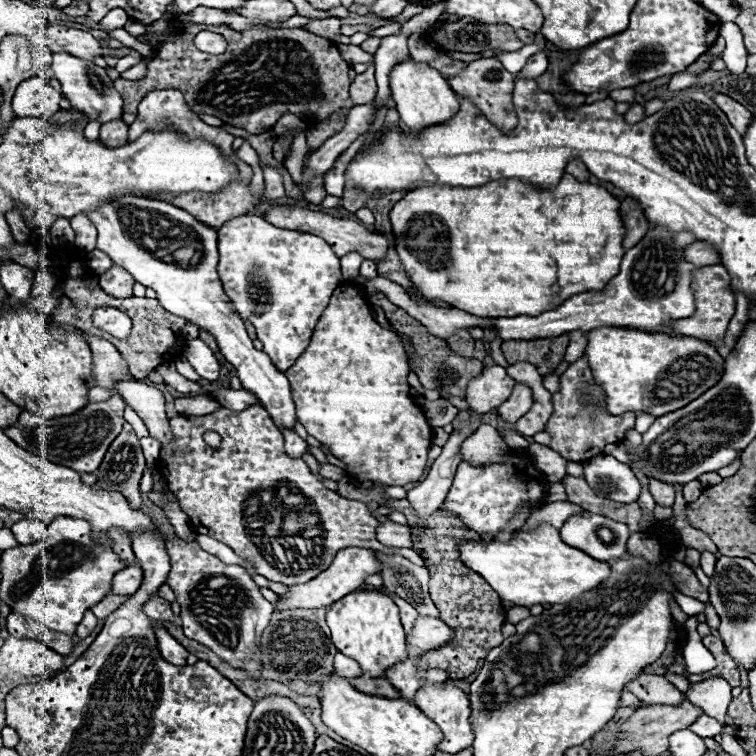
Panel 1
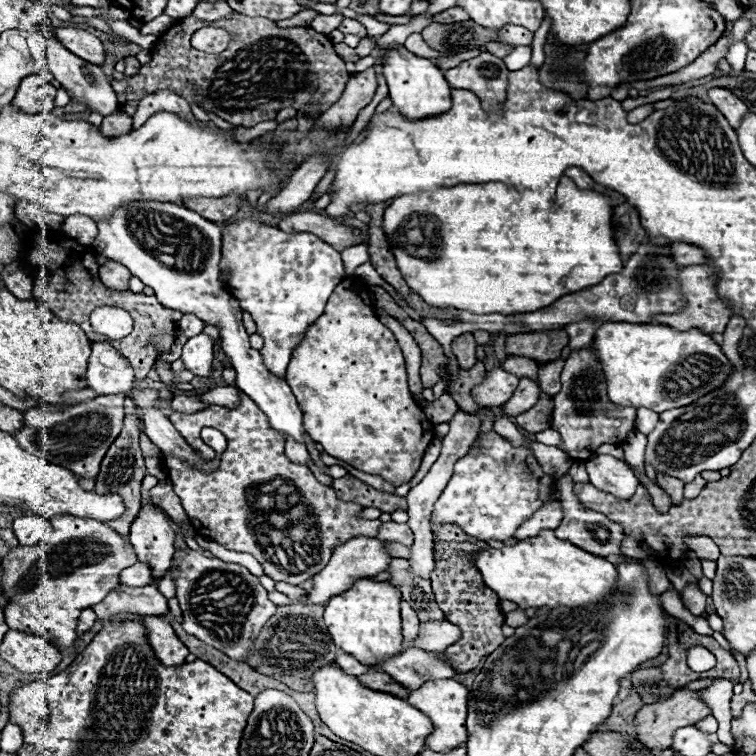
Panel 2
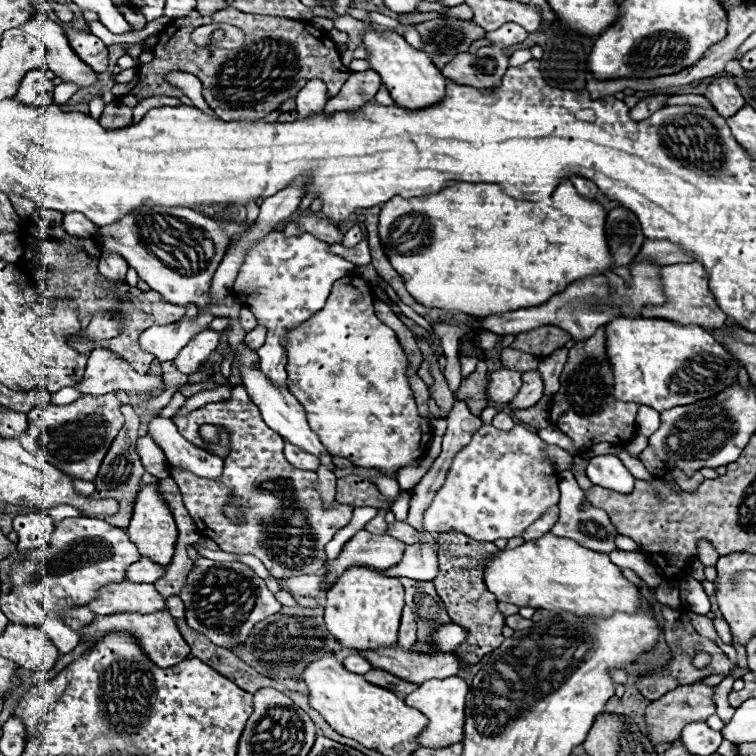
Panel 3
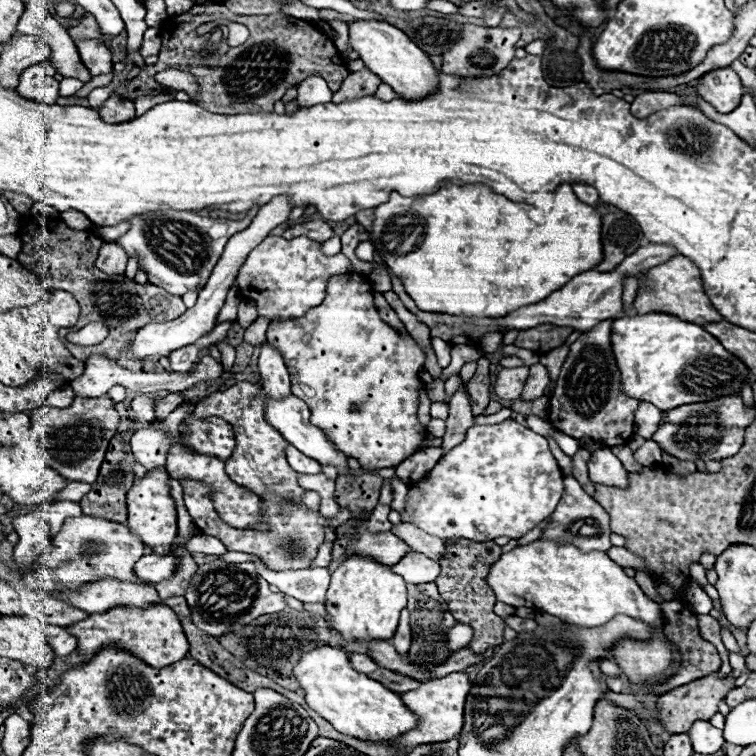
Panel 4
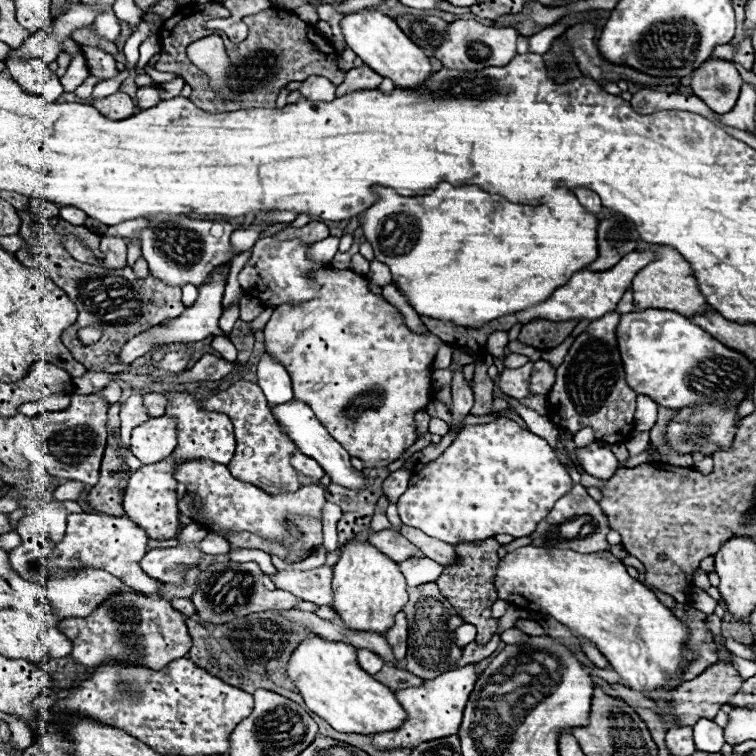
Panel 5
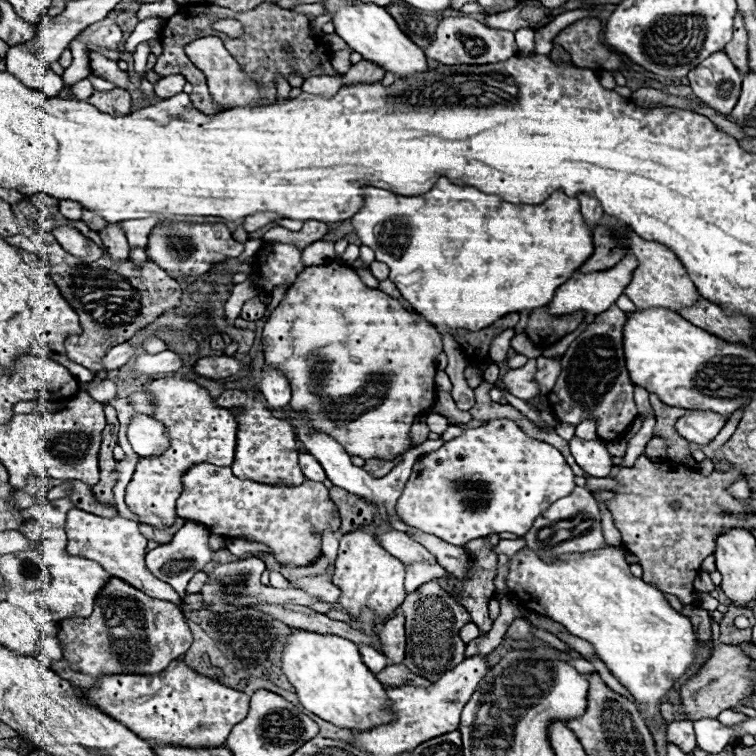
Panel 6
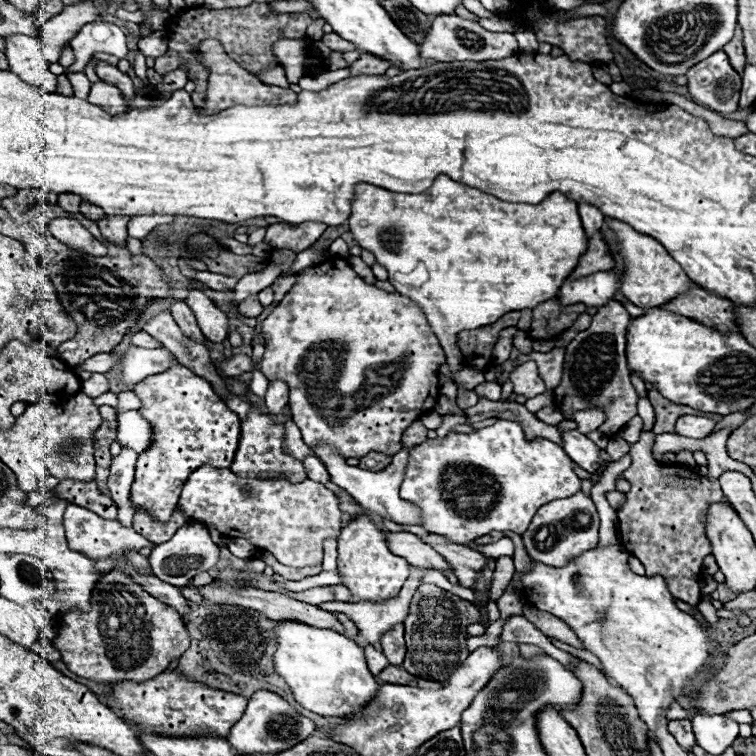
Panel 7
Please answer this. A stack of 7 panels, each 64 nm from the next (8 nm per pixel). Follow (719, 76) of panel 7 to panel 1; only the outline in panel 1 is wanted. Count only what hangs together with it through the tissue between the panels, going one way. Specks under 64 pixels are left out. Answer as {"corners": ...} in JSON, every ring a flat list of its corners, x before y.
{"corners":[[716,94,716,96,714,96,714,102,720,106,720,110,724,110,724,114,726,114,728,120,730,120,730,124,732,124,740,134,744,134,744,132,748,130,748,124,752,122,752,114,750,114,742,104,738,104,736,100,732,100,732,98,724,96,724,94]]}

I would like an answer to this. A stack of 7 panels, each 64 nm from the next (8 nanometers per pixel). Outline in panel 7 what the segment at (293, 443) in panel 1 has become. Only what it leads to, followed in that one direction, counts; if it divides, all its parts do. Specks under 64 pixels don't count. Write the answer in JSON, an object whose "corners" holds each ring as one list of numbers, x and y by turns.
{"corners":[[306,456,306,458,302,460,302,464,304,464,304,468,306,468,308,478,312,478,312,480,320,480,320,482,324,482,324,484,330,480,328,470,324,468,324,464,322,464,316,456]]}

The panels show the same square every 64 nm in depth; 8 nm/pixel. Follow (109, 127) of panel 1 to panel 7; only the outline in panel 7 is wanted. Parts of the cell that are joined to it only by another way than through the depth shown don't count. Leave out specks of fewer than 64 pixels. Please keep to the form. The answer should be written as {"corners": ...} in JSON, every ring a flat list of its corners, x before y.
{"corners":[[106,82,94,84,88,96,88,102,104,108,108,114,120,114,120,112,128,112,128,104,122,96,122,92,116,86,110,86]]}

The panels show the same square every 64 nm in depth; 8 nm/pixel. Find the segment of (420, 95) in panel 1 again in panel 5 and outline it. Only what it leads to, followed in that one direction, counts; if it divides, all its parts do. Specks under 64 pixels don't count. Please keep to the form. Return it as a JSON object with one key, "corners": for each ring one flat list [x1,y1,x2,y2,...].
{"corners":[[364,8,358,14,344,16,342,32,350,50,354,50,376,74,390,78,396,88,418,88,424,84,424,80,428,80,428,76,432,76,432,66,424,50,412,44,412,40,404,36,398,24,378,10]]}

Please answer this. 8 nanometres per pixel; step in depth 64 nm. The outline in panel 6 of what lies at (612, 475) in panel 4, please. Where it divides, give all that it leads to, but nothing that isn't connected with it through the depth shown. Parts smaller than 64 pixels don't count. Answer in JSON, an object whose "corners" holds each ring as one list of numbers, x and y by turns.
{"corners":[[576,436,570,440,570,452,576,458,576,464,588,474,596,478,606,478,614,466,612,456,606,444,598,440,578,440]]}

